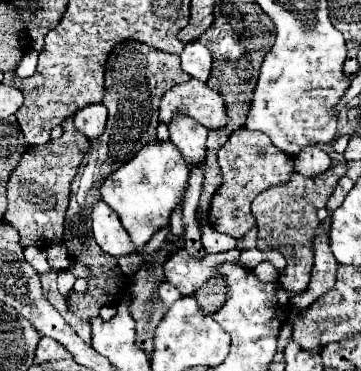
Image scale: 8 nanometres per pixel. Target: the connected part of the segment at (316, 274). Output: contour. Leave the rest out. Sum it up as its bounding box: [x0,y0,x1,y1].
[290,226,338,312]

